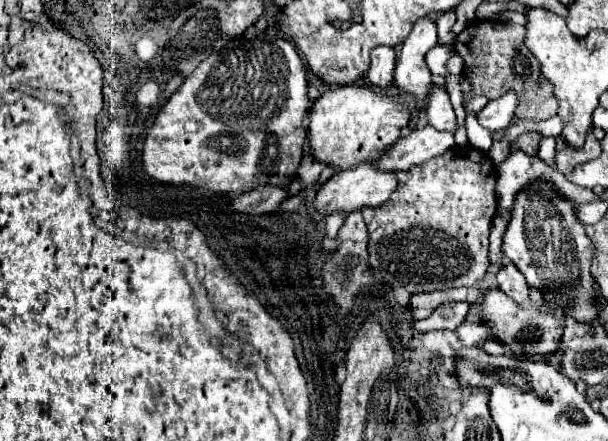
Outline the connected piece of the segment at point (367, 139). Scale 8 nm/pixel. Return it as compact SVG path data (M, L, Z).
M365 84L331 88L319 100L315 100L309 112L309 154L313 160L329 164L337 172L355 168L361 162L375 160L385 148L399 140L403 128L409 124L409 116L411 114L407 108L393 96L375 92Z

